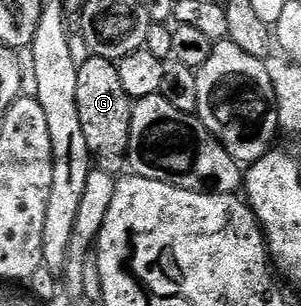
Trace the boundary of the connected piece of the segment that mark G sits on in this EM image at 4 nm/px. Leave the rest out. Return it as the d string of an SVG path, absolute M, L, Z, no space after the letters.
M93 56L86 59L77 66L77 102L82 131L85 132L86 145L90 148L95 166L116 175L125 168L127 162L134 103L123 90L115 62Z

